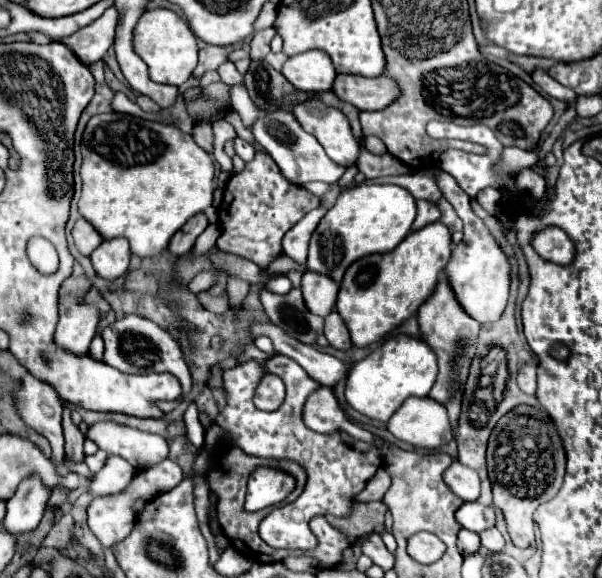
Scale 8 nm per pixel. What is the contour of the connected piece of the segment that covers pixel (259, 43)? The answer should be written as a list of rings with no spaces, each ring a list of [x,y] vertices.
[[[266,28],[254,34],[252,42],[250,42],[250,58],[252,60],[260,60],[270,52],[270,40],[274,38],[274,28]]]

